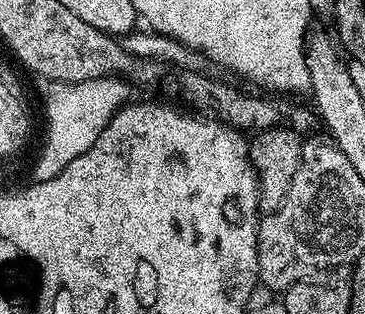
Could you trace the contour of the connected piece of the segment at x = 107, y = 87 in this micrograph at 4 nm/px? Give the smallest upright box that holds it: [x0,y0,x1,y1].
[39,76,131,180]

